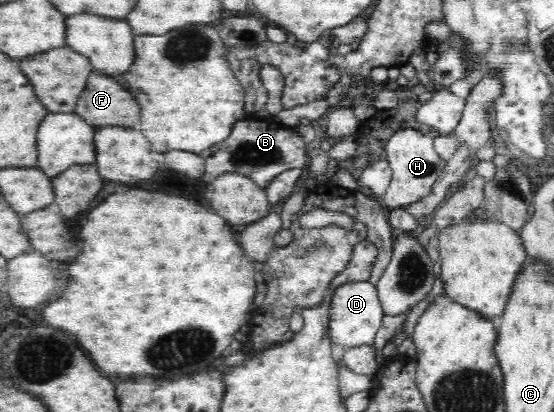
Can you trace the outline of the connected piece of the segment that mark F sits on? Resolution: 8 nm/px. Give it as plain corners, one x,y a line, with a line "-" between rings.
90,72
76,99
74,113
94,128
110,125
136,129
140,108
132,94
116,82
106,75

